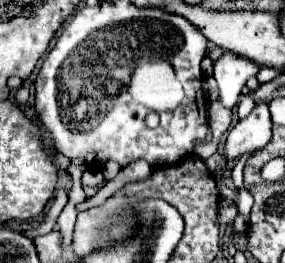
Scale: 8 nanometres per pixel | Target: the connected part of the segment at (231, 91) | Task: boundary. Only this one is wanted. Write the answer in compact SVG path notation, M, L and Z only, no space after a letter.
M232 51L222 53L218 61L214 61L214 79L218 81L220 87L220 103L228 109L232 109L238 99L240 91L246 83L248 77L258 75L262 67L246 57L234 55Z

